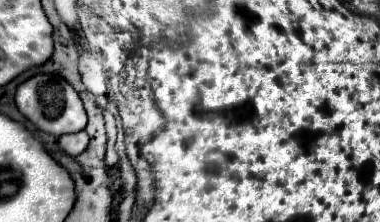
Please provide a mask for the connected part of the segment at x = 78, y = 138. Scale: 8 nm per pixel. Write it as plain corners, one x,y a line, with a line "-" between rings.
85,130
75,132
75,134
65,134
65,136
61,136
59,144
61,144
61,148
63,148
67,154
71,154
71,156
79,156
79,154
87,148
87,144
89,144
89,136
87,136

